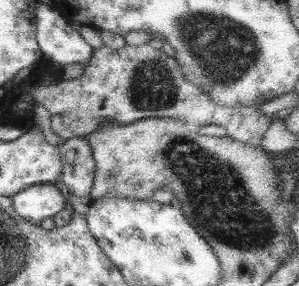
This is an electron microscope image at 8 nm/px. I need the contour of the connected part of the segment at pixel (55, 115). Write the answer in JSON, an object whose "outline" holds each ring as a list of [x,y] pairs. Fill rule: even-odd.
{"outline":[[[101,45],[92,49],[84,72],[71,81],[61,80],[46,87],[31,87],[28,99],[42,106],[50,114],[50,131],[64,142],[74,137],[84,137],[105,123],[128,125],[141,119],[166,118],[180,120],[199,130],[202,126],[225,127],[234,116],[236,130],[242,128],[242,138],[248,145],[258,146],[264,132],[272,123],[270,116],[258,111],[259,104],[242,107],[216,105],[206,92],[189,84],[179,70],[176,59],[166,56],[162,49],[148,45],[124,45],[118,49]],[[118,78],[118,82],[108,82]],[[248,114],[248,124],[244,122]]]}

